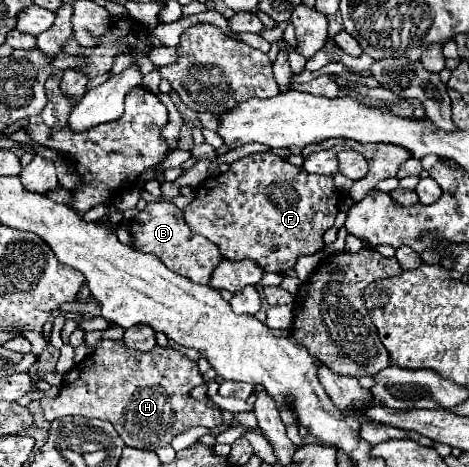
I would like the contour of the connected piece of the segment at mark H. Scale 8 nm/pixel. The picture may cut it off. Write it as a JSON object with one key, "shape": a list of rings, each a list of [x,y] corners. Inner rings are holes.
{"shape":[[[103,339],[97,343],[95,353],[85,357],[81,363],[77,363],[65,377],[61,393],[53,399],[41,399],[41,407],[47,421],[53,421],[57,417],[65,415],[83,415],[83,417],[97,417],[103,421],[111,421],[115,425],[115,431],[125,441],[127,447],[155,451],[159,447],[167,447],[173,437],[181,435],[183,431],[191,427],[217,427],[223,423],[221,411],[217,407],[207,407],[205,401],[191,401],[189,389],[199,385],[201,373],[197,369],[197,363],[185,357],[175,347],[155,347],[151,353],[131,353],[131,349],[123,349],[121,341]]]}

